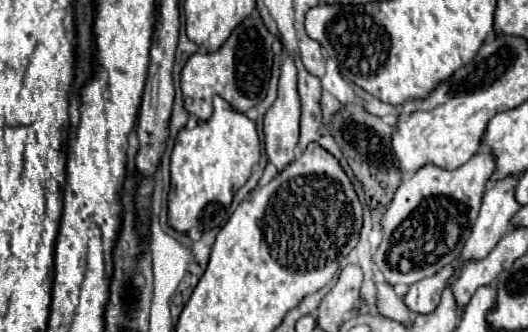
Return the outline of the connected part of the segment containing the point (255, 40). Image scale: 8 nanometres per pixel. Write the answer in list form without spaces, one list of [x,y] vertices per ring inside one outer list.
[[[257,16],[243,20],[217,52],[193,54],[181,70],[181,90],[187,114],[195,116],[197,122],[207,122],[213,112],[213,96],[221,96],[237,112],[247,112],[249,108],[255,108],[259,104],[257,100],[263,100],[267,96],[273,64],[273,40],[275,38]]]

